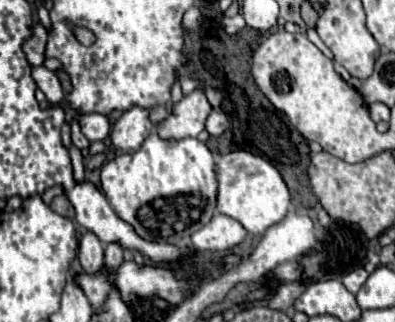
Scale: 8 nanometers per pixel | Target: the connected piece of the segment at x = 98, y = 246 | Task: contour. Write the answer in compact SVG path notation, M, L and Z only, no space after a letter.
M86 231L80 237L78 259L80 259L82 269L88 273L98 273L100 267L104 265L104 245L92 231Z

